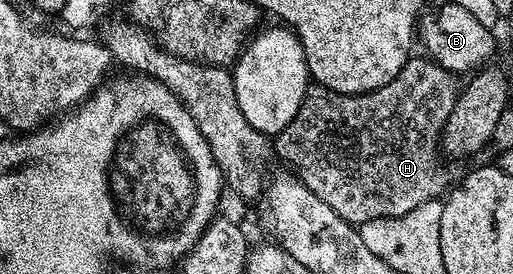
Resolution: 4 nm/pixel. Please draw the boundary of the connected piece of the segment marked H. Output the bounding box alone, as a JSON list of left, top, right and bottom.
[274,58,458,226]

